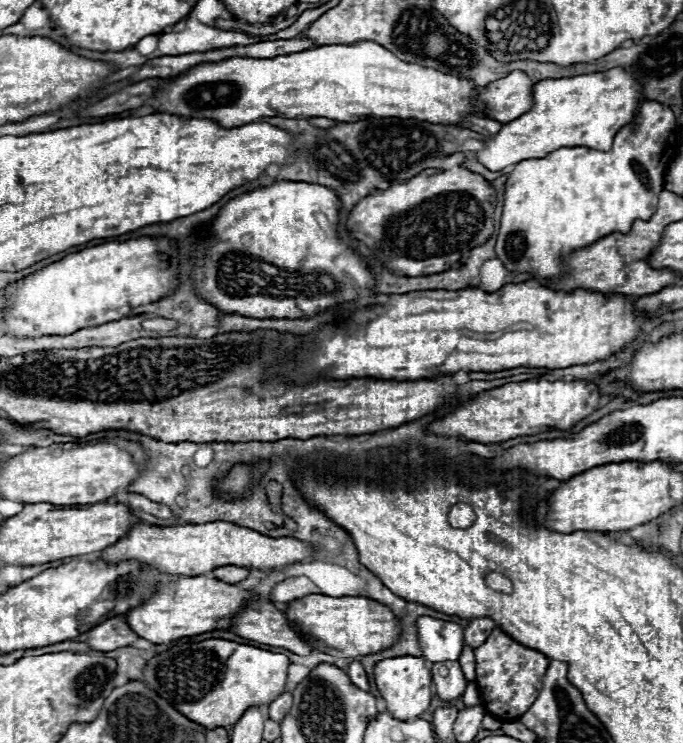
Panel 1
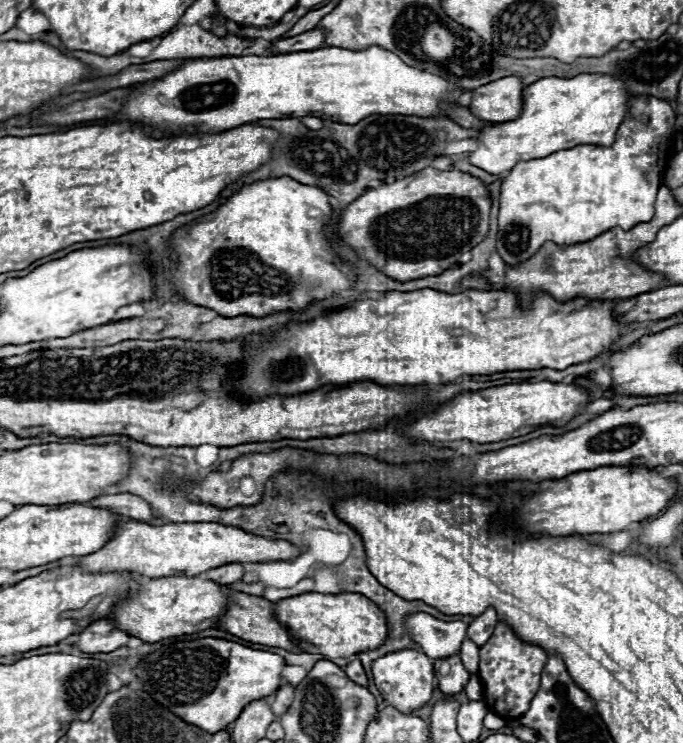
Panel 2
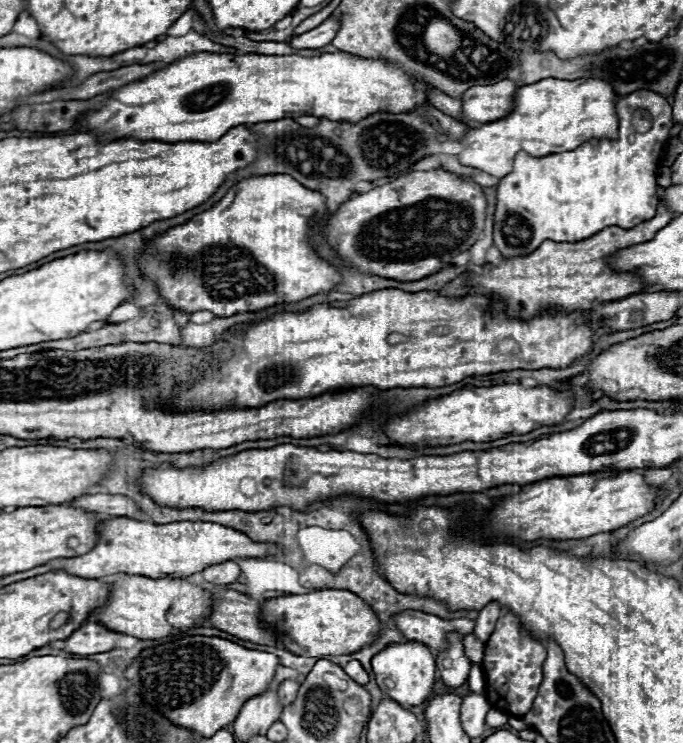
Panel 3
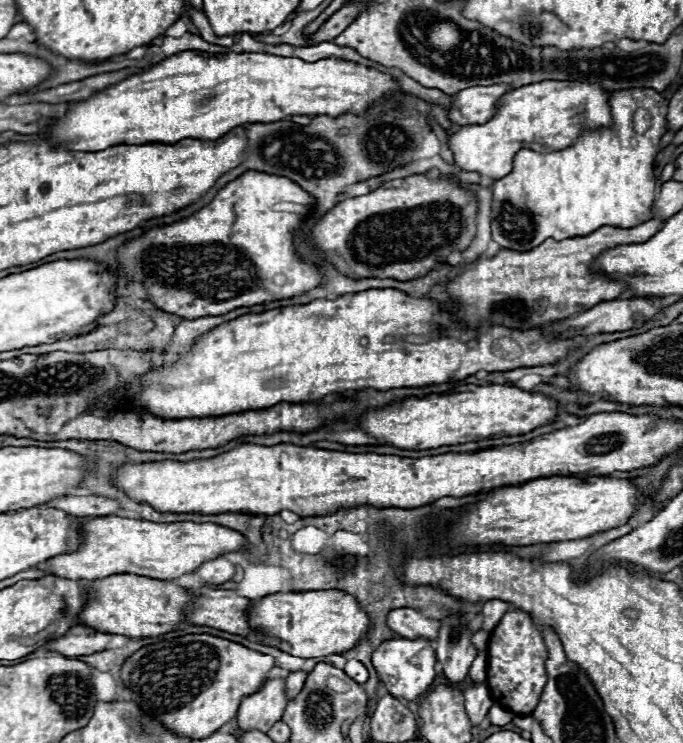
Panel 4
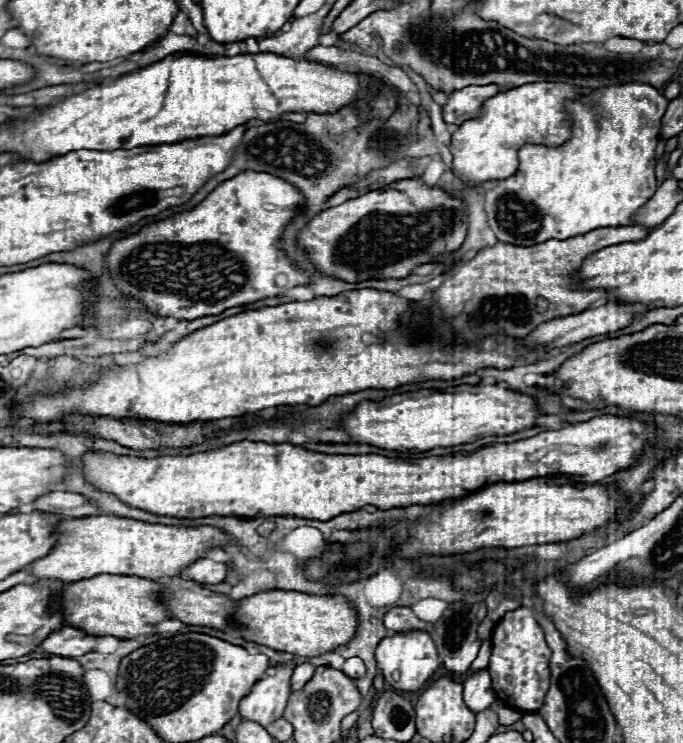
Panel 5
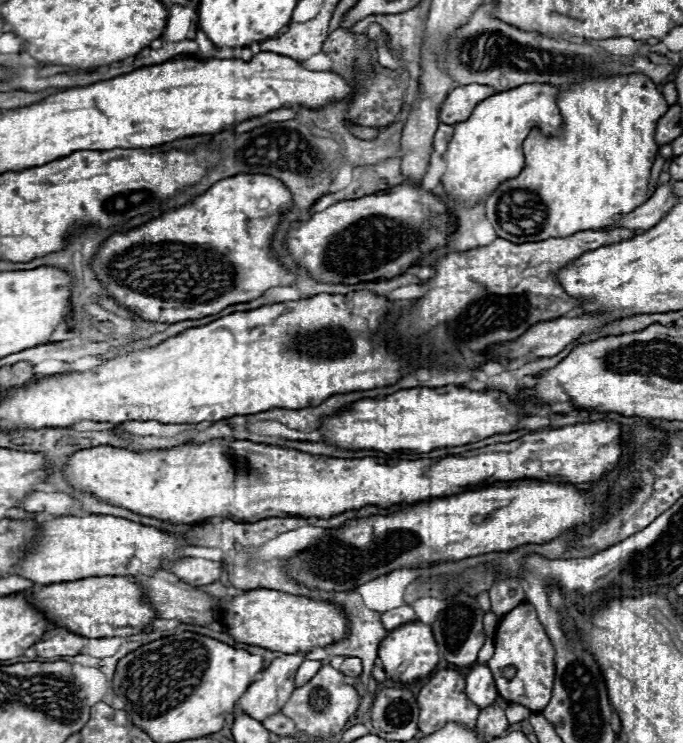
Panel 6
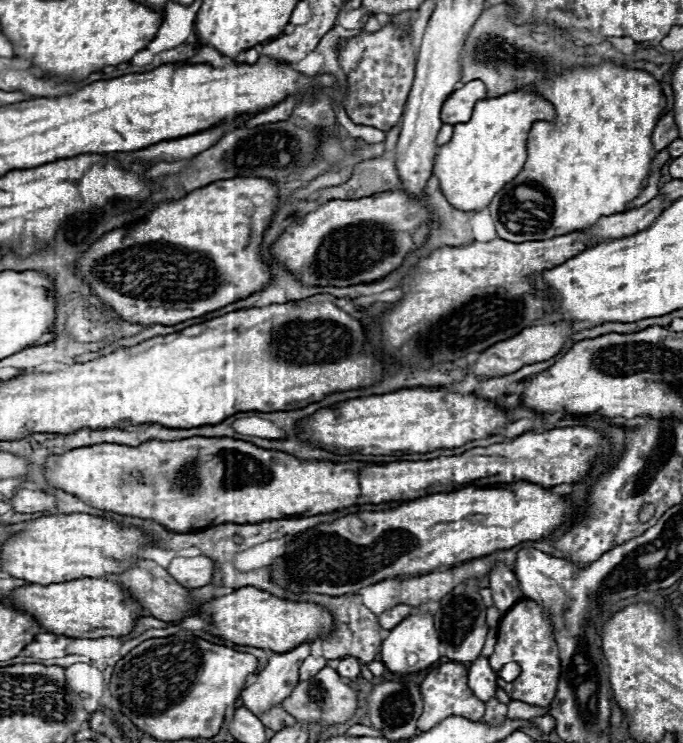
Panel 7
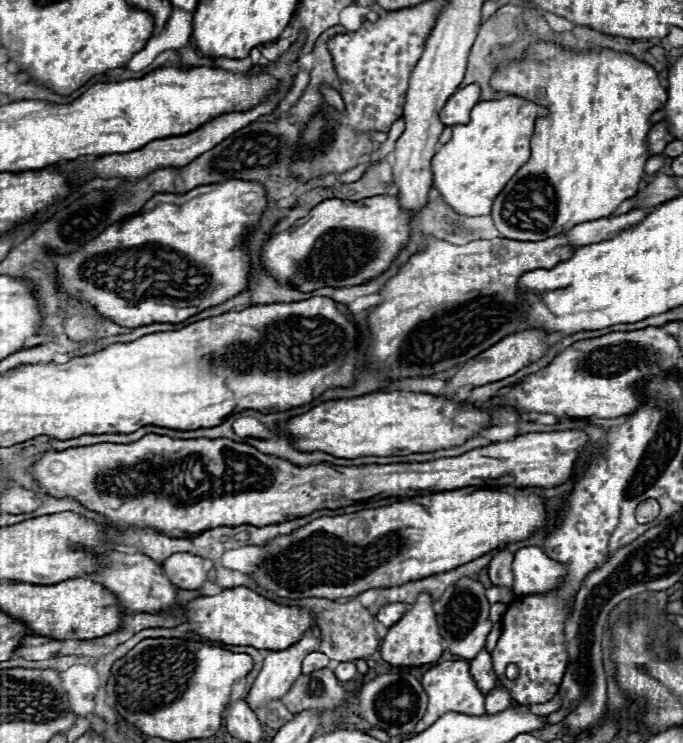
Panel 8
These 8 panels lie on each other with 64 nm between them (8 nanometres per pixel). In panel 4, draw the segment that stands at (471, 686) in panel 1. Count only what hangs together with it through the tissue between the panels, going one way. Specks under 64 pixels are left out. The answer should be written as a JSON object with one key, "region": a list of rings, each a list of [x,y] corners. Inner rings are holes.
{"region":[[[482,650],[476,656],[476,660],[472,662],[472,666],[470,666],[470,678],[474,682],[482,682],[484,680],[484,676],[486,676],[486,662],[488,662],[488,654],[486,654],[486,650]]]}

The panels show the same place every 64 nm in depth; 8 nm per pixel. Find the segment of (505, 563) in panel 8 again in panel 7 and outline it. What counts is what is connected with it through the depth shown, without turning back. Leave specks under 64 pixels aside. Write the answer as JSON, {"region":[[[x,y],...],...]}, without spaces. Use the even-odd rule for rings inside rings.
{"region":[[[498,562],[492,568],[492,572],[490,572],[490,588],[492,588],[492,594],[494,594],[494,606],[498,610],[502,610],[502,612],[506,612],[518,600],[524,598],[524,594],[520,592],[520,588],[516,584],[514,572],[504,562]]]}

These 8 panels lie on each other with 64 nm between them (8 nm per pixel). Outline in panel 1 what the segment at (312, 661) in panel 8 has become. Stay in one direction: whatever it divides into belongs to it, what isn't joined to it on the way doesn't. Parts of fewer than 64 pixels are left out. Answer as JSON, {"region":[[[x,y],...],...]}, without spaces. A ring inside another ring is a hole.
{"region":[[[282,692],[270,706],[268,706],[268,712],[270,712],[270,718],[274,722],[282,722],[282,718],[288,714],[292,706],[292,694],[290,692]]]}

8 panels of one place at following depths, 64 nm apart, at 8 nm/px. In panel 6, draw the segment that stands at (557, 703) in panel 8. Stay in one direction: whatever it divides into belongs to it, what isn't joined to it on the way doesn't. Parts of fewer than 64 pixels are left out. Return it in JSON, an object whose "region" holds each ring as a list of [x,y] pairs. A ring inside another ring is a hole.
{"region":[[[510,704],[510,706],[506,706],[506,718],[508,718],[508,722],[510,724],[514,724],[514,722],[520,722],[520,720],[526,720],[526,716],[532,716],[534,712],[530,710],[530,708],[526,708],[526,706],[522,706],[522,704]]]}

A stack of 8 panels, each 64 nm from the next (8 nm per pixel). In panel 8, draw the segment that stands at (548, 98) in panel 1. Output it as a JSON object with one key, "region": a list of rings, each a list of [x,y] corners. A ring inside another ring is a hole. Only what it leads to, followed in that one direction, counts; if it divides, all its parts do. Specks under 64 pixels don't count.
{"region":[[[518,98],[478,102],[470,112],[468,124],[454,124],[452,138],[432,158],[432,186],[444,202],[460,216],[488,216],[494,196],[502,192],[508,180],[530,158],[528,144],[534,132],[536,116],[546,114],[546,108]]]}

